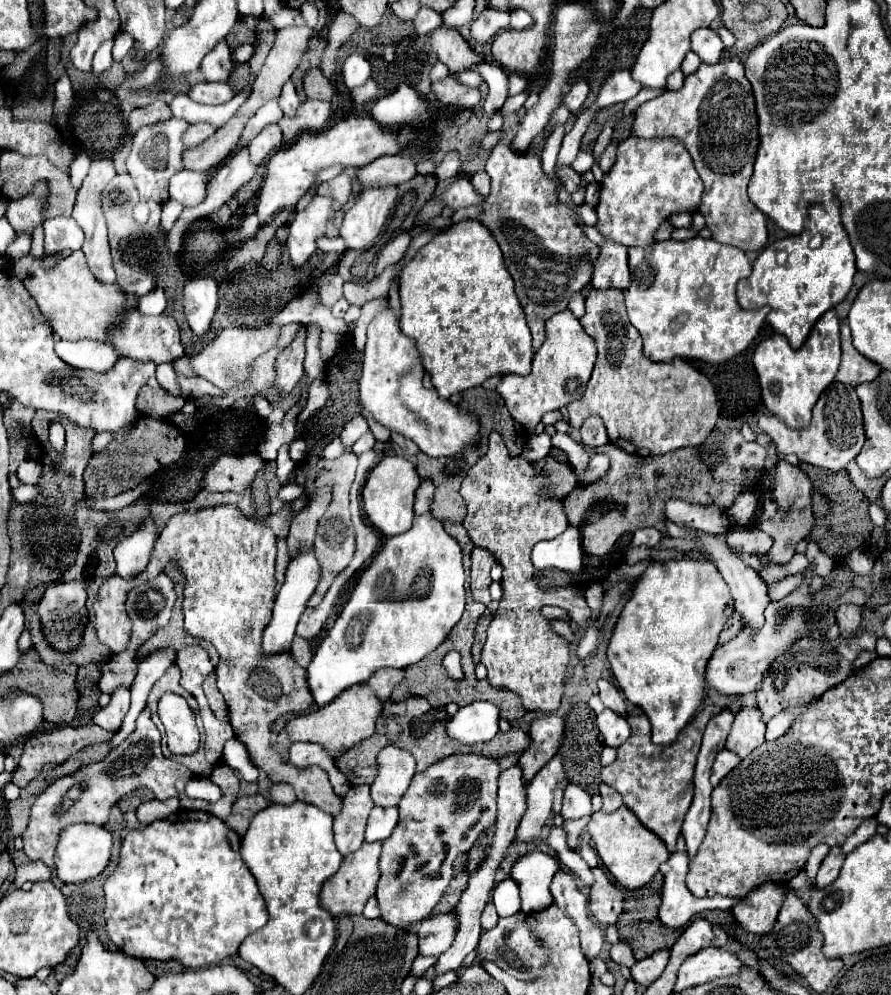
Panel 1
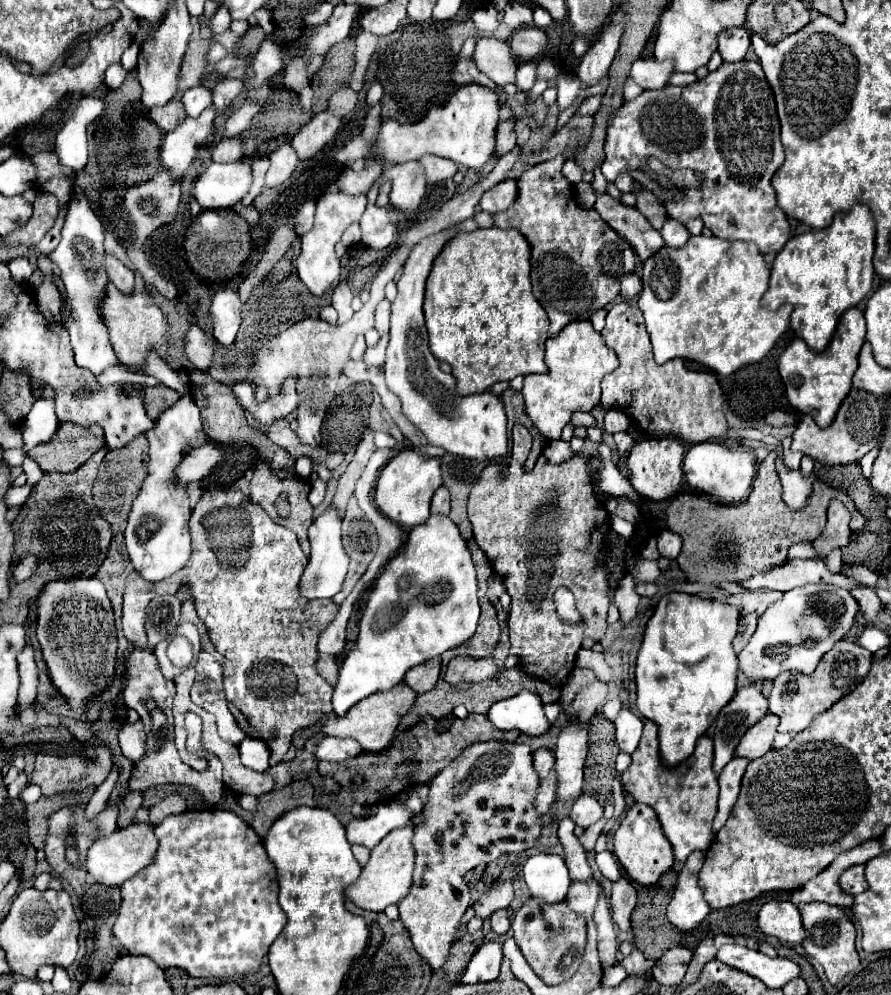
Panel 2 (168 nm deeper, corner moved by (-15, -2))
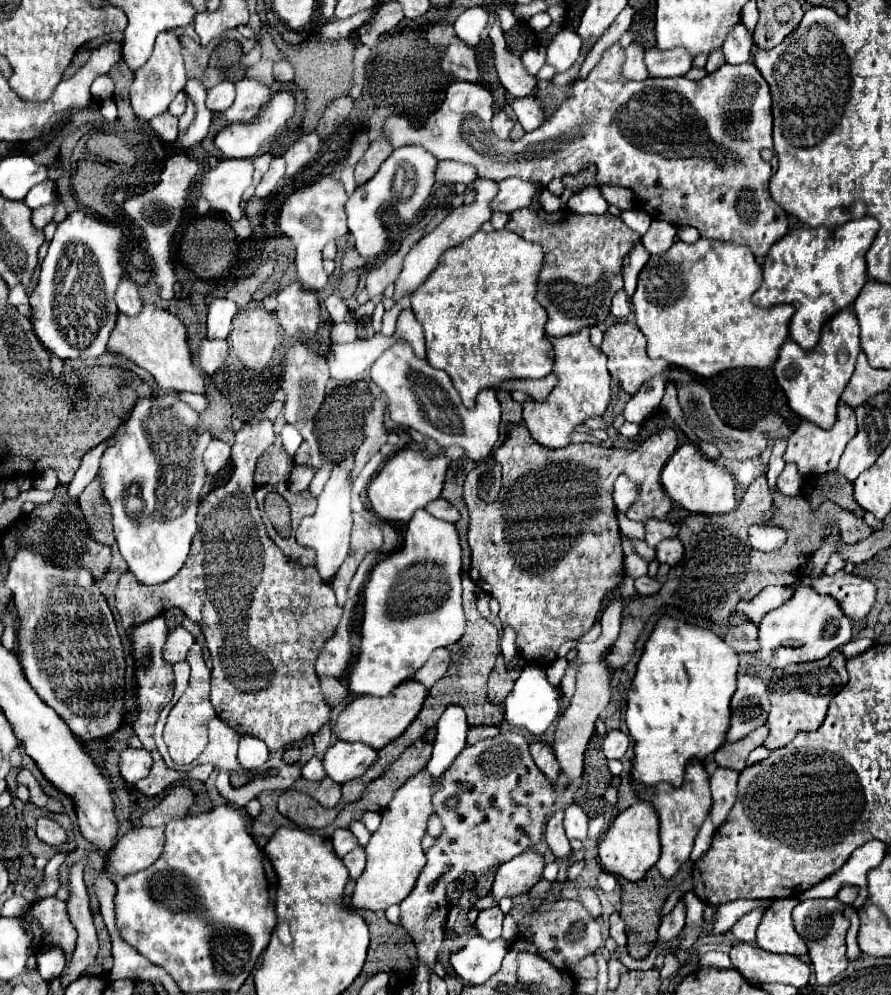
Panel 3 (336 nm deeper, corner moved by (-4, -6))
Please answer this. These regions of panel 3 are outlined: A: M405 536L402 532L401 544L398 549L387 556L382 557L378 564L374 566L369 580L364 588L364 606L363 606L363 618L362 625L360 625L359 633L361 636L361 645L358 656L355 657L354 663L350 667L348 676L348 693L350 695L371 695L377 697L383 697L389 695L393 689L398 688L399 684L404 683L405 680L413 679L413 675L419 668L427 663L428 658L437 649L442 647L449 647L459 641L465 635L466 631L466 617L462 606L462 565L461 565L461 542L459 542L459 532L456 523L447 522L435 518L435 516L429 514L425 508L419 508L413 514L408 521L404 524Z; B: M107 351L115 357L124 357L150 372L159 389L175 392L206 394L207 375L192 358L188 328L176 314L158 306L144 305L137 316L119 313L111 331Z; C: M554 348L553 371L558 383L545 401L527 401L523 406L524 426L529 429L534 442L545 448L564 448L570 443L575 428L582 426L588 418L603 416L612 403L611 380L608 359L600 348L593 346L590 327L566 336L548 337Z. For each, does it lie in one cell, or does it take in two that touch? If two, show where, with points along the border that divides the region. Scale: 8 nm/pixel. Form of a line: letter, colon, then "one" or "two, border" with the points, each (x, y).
A: one
B: one
C: one

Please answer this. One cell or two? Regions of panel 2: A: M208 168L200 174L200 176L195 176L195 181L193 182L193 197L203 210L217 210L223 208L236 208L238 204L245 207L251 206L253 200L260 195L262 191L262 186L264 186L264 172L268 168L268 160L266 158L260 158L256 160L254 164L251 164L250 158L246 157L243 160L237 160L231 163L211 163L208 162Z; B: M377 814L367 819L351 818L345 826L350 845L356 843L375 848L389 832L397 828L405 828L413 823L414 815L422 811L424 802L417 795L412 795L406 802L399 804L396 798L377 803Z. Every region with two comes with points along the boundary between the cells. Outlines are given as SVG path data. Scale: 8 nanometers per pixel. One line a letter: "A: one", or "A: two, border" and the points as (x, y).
A: two, border (251, 164), (250, 187), (241, 198), (240, 203)
B: one

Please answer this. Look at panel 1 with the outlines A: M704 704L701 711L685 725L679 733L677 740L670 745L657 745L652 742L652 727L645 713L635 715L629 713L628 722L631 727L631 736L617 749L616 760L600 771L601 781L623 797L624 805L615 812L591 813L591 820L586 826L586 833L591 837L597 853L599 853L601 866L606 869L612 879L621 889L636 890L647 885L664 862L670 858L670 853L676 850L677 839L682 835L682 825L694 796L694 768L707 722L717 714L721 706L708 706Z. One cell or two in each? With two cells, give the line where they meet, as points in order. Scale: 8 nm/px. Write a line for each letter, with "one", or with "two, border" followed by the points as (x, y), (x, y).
A: two, border (623, 805), (662, 842), (669, 853)

